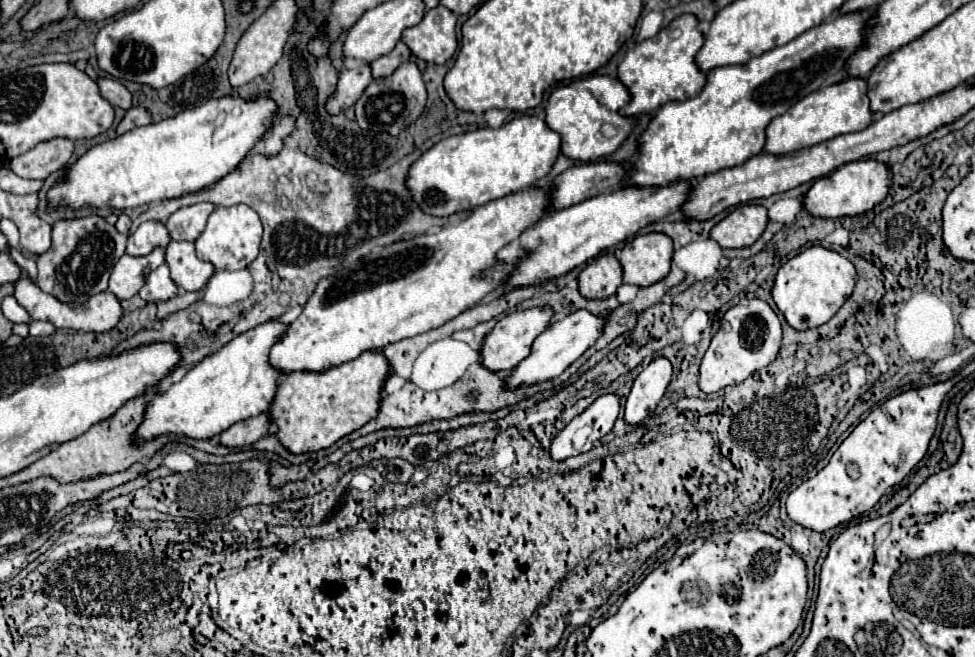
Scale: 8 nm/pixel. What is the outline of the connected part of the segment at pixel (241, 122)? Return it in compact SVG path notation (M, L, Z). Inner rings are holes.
M255 94L251 98L241 96L223 96L205 102L193 110L183 110L181 114L153 122L149 126L133 128L115 140L107 140L95 148L91 148L85 156L81 156L67 172L67 182L49 190L47 208L55 208L57 204L67 202L73 208L81 206L97 206L97 208L135 208L155 200L171 200L191 192L205 190L227 176L231 170L239 166L239 162L263 140L263 136L273 128L279 116L279 104L269 94Z

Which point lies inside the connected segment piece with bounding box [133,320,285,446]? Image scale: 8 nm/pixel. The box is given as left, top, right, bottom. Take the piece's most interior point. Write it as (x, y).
(236, 383)

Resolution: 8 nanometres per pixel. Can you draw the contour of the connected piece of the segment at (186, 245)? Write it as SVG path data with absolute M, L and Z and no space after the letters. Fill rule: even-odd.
M169 242L165 260L171 270L171 280L187 292L201 290L207 284L209 276L215 272L213 264L203 262L195 256L193 242Z

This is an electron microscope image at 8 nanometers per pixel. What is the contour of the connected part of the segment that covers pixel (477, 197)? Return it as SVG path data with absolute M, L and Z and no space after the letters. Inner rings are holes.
M535 116L513 118L497 130L477 128L443 138L411 164L405 184L425 214L451 216L533 186L551 170L559 156L559 144L561 136L543 120Z

